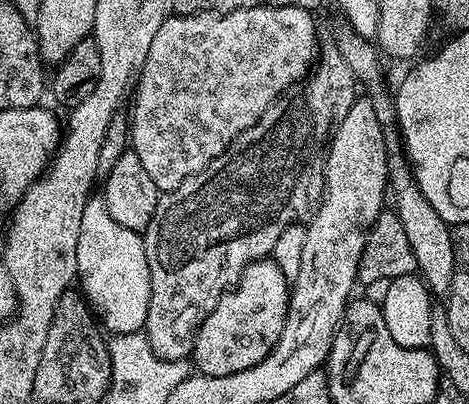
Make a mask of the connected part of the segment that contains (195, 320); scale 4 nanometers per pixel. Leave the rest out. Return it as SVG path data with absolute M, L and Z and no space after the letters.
M329 42L320 49L311 74L284 92L255 126L234 138L228 150L216 156L206 168L188 176L175 190L158 195L155 214L143 233L147 266L151 270L151 302L143 331L159 358L189 360L199 326L236 284L245 267L254 260L266 259L284 228L298 223L300 216L310 211L309 195L313 183L322 179L335 118L345 116L358 98L357 77L343 54L339 54L336 43Z

